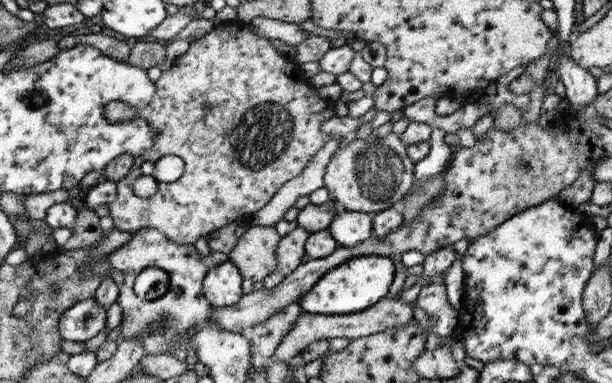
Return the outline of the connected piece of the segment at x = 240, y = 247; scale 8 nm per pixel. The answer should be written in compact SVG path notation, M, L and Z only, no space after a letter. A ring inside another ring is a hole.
M275 225L250 226L239 238L237 246L227 254L228 260L239 268L244 278L253 283L264 283L278 269L275 250L281 238Z

